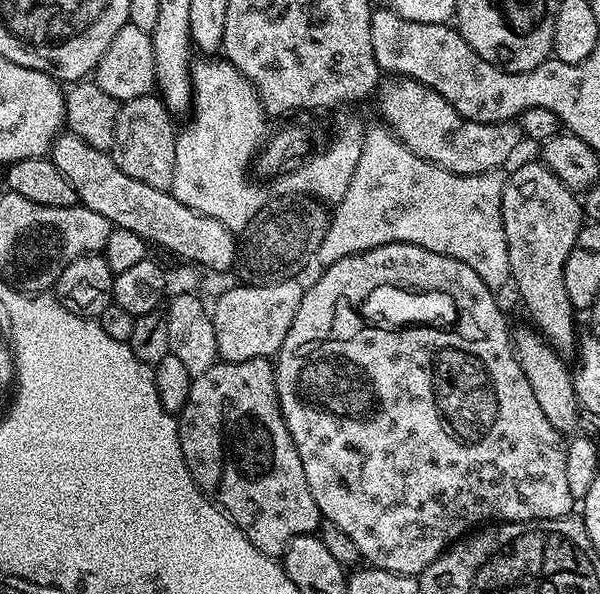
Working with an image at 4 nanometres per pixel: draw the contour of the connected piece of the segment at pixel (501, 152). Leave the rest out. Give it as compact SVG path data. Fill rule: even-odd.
M393 76L379 86L383 124L403 141L414 155L451 173L477 177L479 173L499 170L524 141L524 130L517 120L478 123L458 115L442 95L410 77Z

